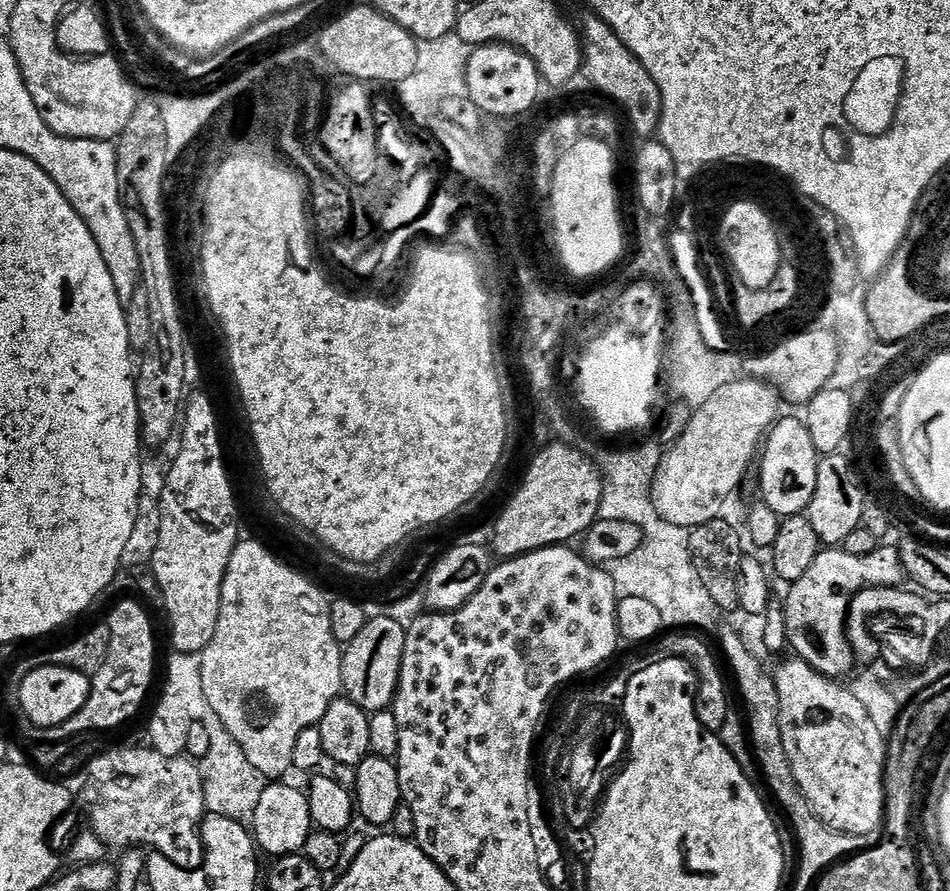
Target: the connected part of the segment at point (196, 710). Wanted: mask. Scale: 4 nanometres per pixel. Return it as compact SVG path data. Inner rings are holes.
M173 651L168 660L168 673L164 676L164 693L152 712L152 721L148 724L148 736L151 747L163 756L185 755L187 735L190 726L207 721L210 709L206 702L206 690L202 690L202 670L199 655L190 652Z

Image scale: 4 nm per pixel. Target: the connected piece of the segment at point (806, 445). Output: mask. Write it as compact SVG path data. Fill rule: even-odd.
M798 415L779 417L767 433L761 454L761 499L781 518L803 515L813 499L820 453L805 421Z

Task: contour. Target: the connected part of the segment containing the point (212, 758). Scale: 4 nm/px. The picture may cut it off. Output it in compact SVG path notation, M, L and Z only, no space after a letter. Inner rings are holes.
M209 719L207 725L212 739L210 751L204 760L199 761L204 787L204 807L213 816L230 818L234 822L247 825L254 810L258 810L258 801L262 798L262 790L269 786L269 777L264 776L262 770L254 770L254 766L250 766L246 754L242 754L240 747L232 743L230 734L220 720Z

